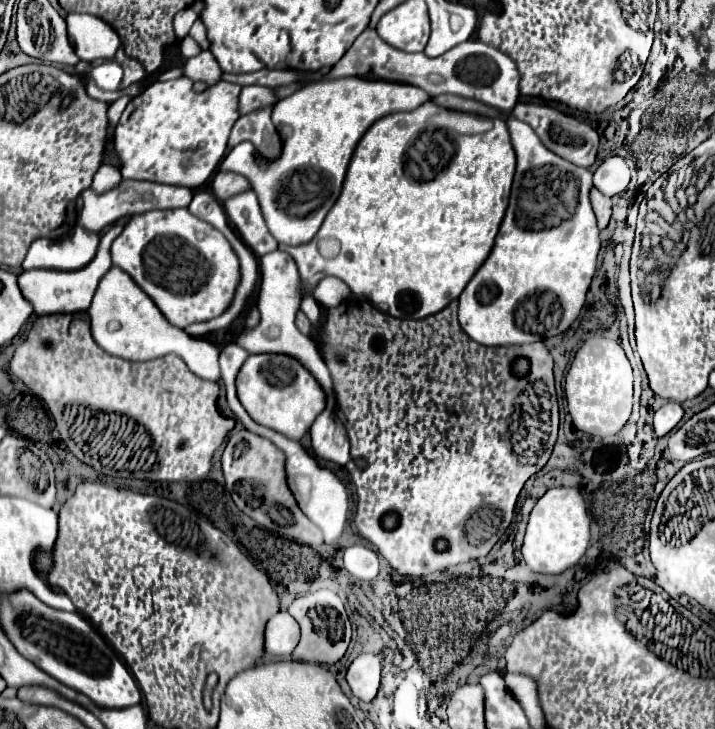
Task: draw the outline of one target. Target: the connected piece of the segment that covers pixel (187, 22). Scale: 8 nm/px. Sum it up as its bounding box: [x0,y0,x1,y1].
[173,7,199,41]

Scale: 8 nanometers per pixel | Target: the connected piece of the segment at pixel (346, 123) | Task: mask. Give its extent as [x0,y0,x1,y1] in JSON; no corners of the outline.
[221,73,429,245]

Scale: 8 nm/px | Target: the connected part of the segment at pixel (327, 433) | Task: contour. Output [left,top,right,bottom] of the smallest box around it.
[311,409,349,465]

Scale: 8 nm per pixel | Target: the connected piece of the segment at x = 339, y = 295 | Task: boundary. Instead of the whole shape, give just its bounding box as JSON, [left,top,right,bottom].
[311,276,351,307]

